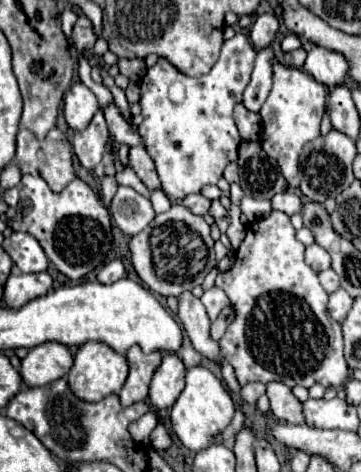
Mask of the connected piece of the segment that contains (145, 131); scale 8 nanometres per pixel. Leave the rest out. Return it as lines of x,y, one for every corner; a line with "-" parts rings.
237,32
223,44
221,56
211,72
203,76
191,78
165,58
159,58
143,76
139,104
145,120
137,132
145,140
169,200
183,200
207,184
217,184
225,166
237,160
241,136
233,122
233,106
241,102
243,90
249,84
255,54
249,38

